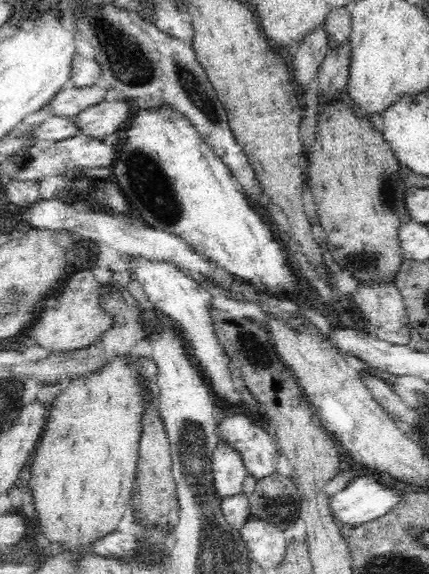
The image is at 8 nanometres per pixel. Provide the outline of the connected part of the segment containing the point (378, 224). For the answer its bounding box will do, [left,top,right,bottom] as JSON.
[306,86,410,279]

